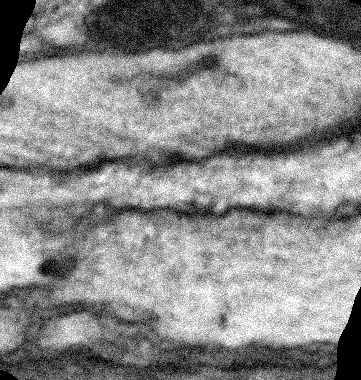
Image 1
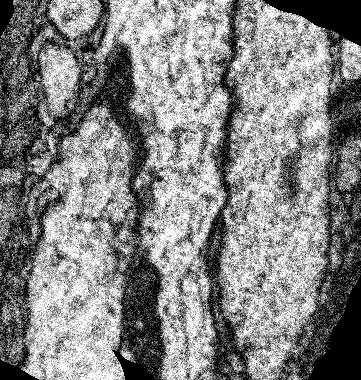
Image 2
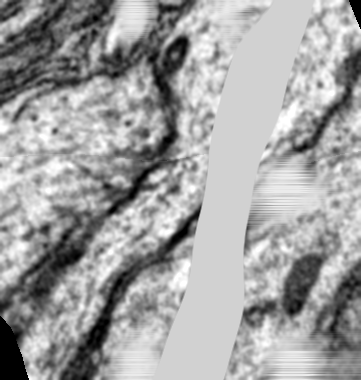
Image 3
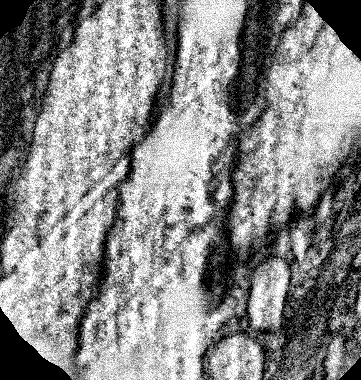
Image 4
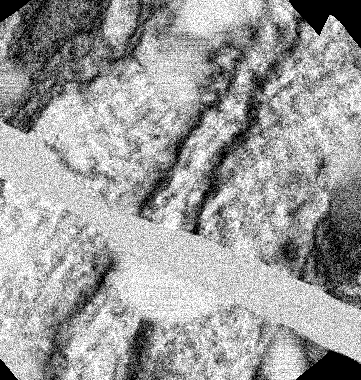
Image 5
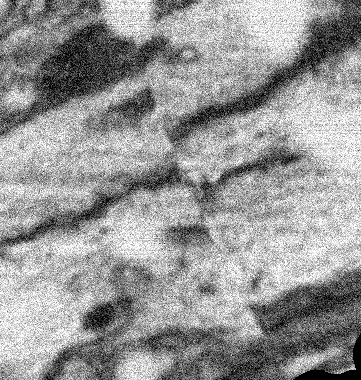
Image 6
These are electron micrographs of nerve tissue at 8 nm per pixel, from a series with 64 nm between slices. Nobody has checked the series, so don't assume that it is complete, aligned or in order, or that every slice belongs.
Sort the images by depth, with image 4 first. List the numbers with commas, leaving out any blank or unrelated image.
4, 2, 3, 6, 1, 5

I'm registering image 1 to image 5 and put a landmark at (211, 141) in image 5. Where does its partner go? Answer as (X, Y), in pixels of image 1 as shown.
(142, 185)

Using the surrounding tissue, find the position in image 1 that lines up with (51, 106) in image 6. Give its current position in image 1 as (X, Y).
(83, 51)

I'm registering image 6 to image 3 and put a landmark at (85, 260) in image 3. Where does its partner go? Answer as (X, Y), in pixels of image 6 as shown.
(281, 132)

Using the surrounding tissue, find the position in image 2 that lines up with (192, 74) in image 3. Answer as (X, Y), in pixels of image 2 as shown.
(147, 55)

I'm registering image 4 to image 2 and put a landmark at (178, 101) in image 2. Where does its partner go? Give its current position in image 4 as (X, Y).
(160, 257)

